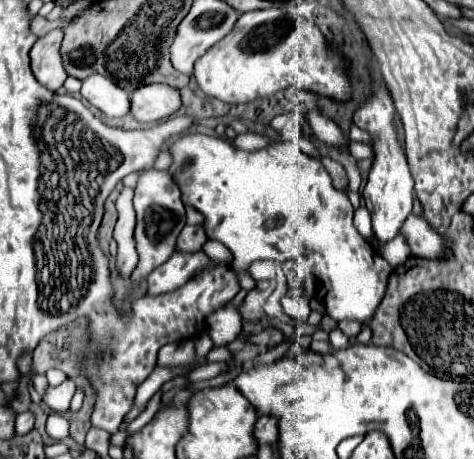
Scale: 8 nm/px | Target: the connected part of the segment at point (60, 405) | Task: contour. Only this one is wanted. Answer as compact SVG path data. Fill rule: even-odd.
M66 378L66 380L64 380L60 386L56 386L56 388L48 386L46 392L44 392L44 396L42 396L42 402L44 402L50 410L54 410L54 412L66 412L68 406L70 406L70 400L72 400L72 396L74 396L74 392L76 392L76 384L74 384L71 378Z

